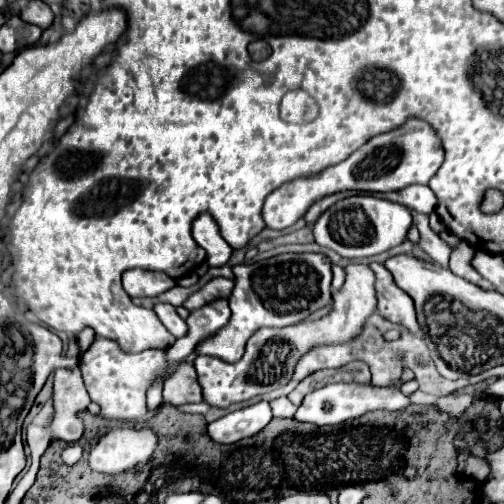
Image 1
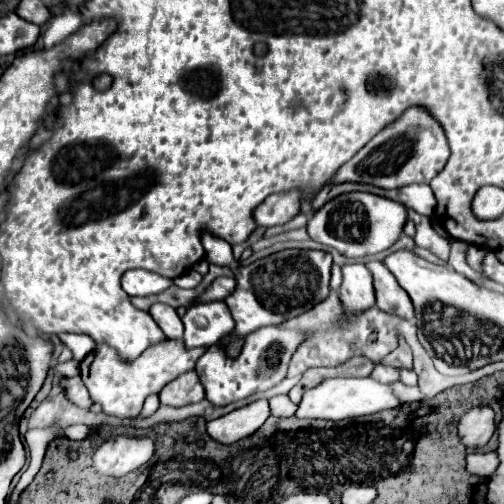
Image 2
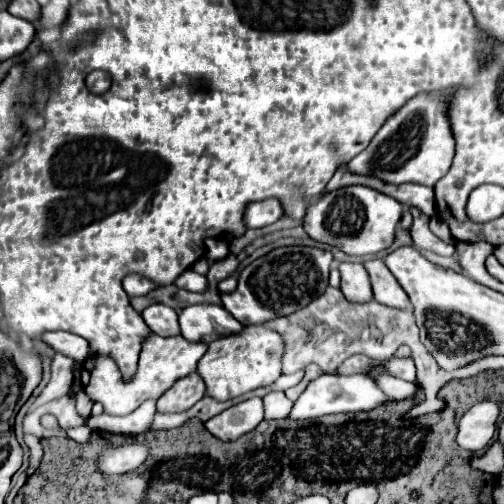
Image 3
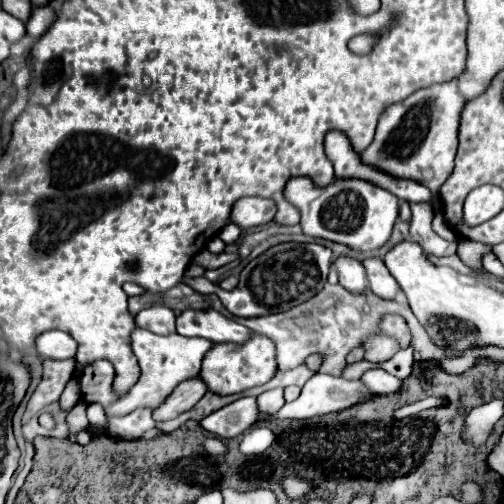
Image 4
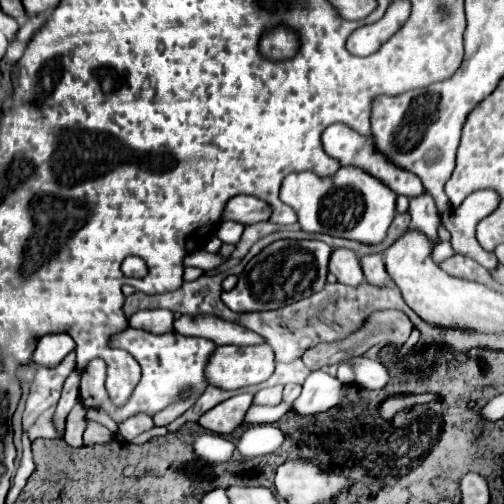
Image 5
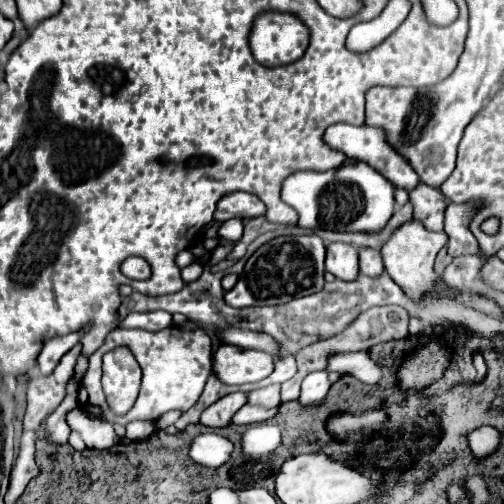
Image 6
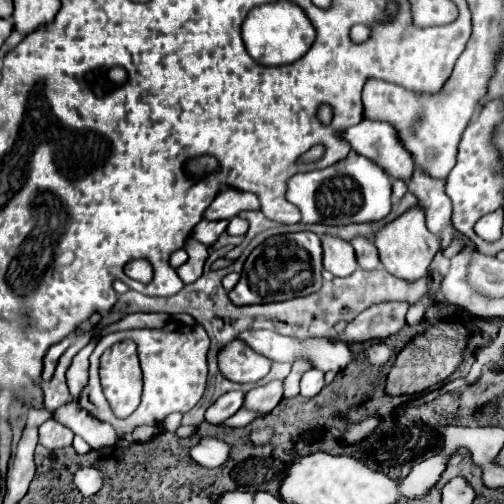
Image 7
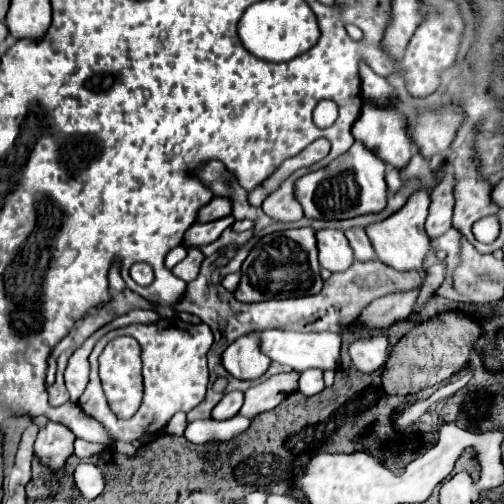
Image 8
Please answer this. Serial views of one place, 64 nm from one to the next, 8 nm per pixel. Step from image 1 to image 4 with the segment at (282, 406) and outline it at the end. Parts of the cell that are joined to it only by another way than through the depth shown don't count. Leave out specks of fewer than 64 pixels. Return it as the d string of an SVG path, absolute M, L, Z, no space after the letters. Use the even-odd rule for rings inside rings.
M274 388L274 390L266 390L258 396L258 408L262 412L276 412L280 406L284 404L284 396L282 396L282 388Z

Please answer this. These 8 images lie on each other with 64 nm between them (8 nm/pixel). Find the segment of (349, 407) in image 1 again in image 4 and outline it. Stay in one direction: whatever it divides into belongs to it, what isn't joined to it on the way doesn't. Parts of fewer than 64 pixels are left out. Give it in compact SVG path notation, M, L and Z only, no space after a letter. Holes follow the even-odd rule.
M316 372L304 384L302 394L276 412L276 418L312 418L318 414L344 410L372 396L374 392L360 384L360 380L344 380Z

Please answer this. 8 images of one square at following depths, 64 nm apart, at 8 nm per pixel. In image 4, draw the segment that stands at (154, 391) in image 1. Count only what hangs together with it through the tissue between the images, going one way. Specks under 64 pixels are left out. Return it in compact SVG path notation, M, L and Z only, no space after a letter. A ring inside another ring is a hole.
M138 408L124 418L112 418L108 424L108 430L106 428L102 428L102 430L108 432L112 438L118 436L122 440L136 440L136 438L140 438L142 432L146 432L154 426L156 426L156 422L152 420L152 410Z

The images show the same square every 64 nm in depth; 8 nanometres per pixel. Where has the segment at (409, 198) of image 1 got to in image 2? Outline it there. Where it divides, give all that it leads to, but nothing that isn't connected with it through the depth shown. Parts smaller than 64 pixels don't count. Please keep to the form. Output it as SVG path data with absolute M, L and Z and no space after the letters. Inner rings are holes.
M412 184L412 186L402 186L396 190L384 190L378 186L370 186L372 194L380 194L384 198L396 200L400 204L404 204L406 208L416 210L418 214L424 216L432 216L434 214L434 206L436 206L436 198L432 194L432 188L426 184Z

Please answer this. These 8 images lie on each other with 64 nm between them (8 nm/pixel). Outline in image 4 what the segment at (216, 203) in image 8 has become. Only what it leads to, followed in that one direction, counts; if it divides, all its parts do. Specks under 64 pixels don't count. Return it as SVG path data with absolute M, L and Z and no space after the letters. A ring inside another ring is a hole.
M240 198L232 208L232 222L240 228L254 228L272 222L276 214L276 204L264 198Z

